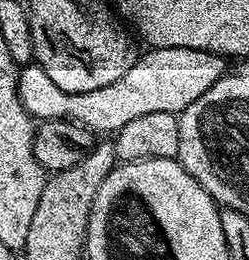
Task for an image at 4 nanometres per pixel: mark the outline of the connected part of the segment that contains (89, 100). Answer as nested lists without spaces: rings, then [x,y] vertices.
[[[153,48],[136,59],[119,80],[95,92],[63,92],[43,72],[43,68],[30,64],[17,75],[17,95],[23,108],[35,120],[47,118],[66,118],[68,122],[77,122],[97,136],[112,135],[123,124],[143,116],[147,112],[171,112],[180,115],[187,104],[195,104],[211,84],[215,84],[227,73],[226,59],[220,54],[192,50],[191,48]]]

